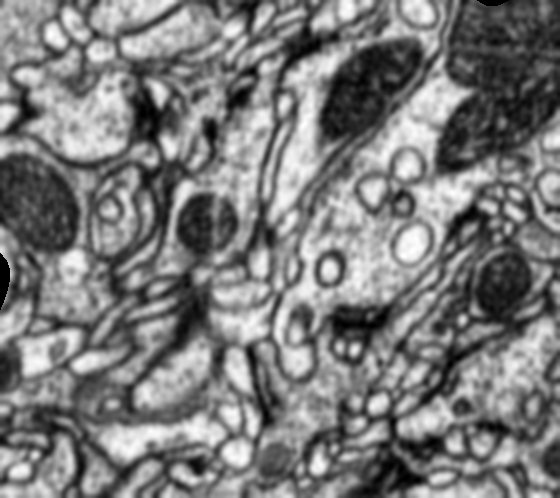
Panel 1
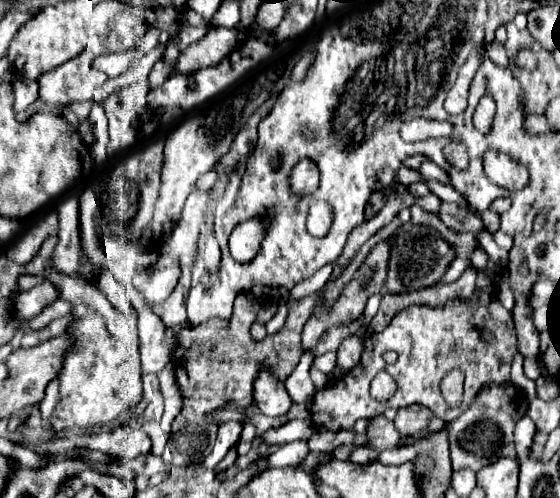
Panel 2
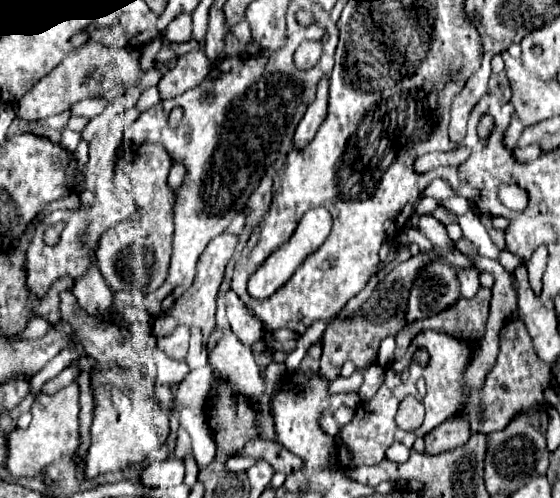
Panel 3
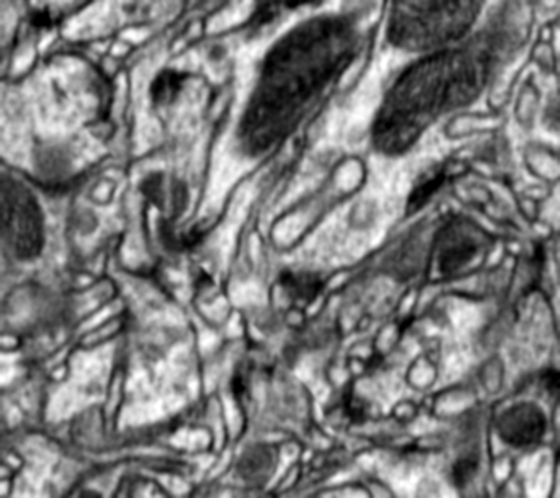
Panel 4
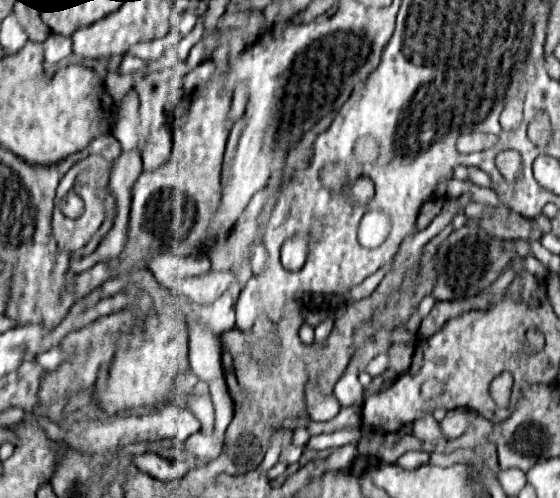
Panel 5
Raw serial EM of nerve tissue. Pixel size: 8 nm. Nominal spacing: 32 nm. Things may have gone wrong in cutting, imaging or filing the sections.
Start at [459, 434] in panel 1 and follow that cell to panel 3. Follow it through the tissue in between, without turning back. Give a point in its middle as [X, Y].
[457, 478]

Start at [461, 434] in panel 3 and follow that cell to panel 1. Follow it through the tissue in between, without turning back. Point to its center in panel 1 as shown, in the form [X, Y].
[481, 447]

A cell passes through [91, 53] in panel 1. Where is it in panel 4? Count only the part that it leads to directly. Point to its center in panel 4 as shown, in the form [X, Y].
[49, 32]

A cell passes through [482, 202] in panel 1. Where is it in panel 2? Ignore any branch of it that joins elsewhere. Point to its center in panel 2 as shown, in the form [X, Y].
[407, 176]

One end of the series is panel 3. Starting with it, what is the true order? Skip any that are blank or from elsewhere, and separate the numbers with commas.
3, 4, 2, 5, 1

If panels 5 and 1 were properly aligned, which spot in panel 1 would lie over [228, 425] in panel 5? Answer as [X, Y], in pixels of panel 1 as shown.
[258, 435]

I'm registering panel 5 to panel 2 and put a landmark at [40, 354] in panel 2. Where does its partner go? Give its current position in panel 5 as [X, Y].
[90, 336]

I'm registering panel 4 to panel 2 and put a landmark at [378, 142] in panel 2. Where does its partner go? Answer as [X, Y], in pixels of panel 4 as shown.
[423, 140]

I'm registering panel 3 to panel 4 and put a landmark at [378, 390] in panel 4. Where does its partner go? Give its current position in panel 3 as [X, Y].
[368, 436]

